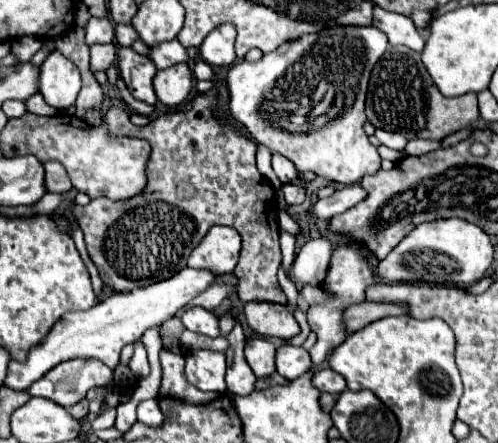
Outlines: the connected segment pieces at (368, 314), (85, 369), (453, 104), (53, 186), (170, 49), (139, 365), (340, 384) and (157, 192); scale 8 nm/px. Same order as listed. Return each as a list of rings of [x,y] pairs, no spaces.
[[[358,303],[344,309],[344,327],[346,335],[366,327],[368,323],[382,319],[386,315],[402,315],[406,309],[400,305],[386,305],[386,303]]]
[[[70,359],[28,387],[30,395],[48,395],[50,401],[68,407],[84,399],[86,391],[94,385],[108,385],[114,371],[96,359]]]
[[[388,47],[372,69],[366,97],[366,117],[374,127],[404,133],[406,139],[440,141],[446,135],[478,121],[480,111],[476,105],[476,93],[466,93],[452,99],[444,97],[436,89],[430,73],[424,69],[420,53],[408,47]]]
[[[48,161],[48,163],[44,163],[44,169],[46,169],[44,185],[50,193],[66,193],[66,191],[72,189],[72,183],[66,175],[66,169],[60,163]]]
[[[174,39],[174,41],[164,41],[160,45],[154,45],[150,51],[150,59],[154,61],[154,65],[158,69],[168,69],[170,65],[176,65],[176,63],[188,63],[190,55],[188,55],[186,47],[182,47]]]
[[[140,341],[134,343],[134,357],[130,361],[130,369],[136,377],[148,377],[148,365],[146,365],[146,349],[140,347]]]
[[[330,367],[326,369],[320,369],[312,375],[312,385],[318,389],[318,391],[326,391],[326,393],[332,393],[332,395],[338,395],[346,389],[346,381],[342,375],[338,375],[336,371],[332,371]]]
[[[214,91],[198,95],[192,109],[186,113],[166,113],[152,119],[144,127],[130,123],[124,109],[108,109],[104,123],[112,137],[138,137],[152,145],[150,161],[146,167],[148,183],[144,191],[132,199],[112,201],[108,197],[92,199],[88,205],[72,203],[72,213],[84,231],[84,241],[90,259],[98,267],[104,285],[114,291],[132,291],[136,287],[146,287],[156,281],[164,281],[186,267],[190,251],[202,241],[212,225],[234,227],[242,239],[242,247],[234,274],[238,277],[238,299],[248,301],[274,301],[286,305],[286,295],[278,287],[276,271],[282,261],[278,245],[278,225],[276,225],[276,197],[272,185],[256,169],[256,143],[240,135],[232,125],[222,123],[216,113]]]

